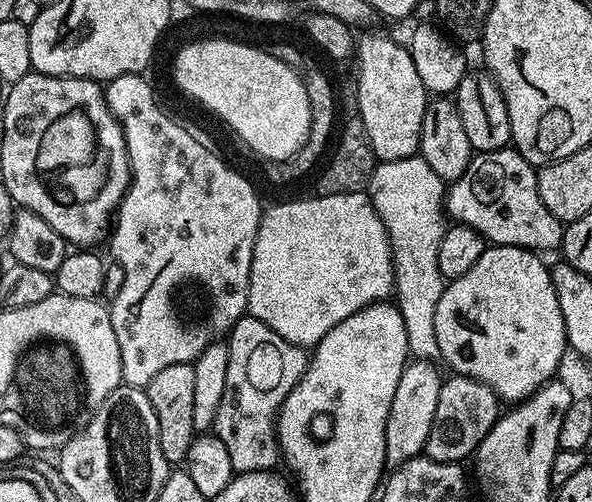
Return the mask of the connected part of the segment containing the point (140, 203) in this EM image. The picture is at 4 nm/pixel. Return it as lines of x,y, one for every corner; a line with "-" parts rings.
143,73
123,74
113,78
103,87
108,107
112,110
115,118
120,120
120,126
124,130
124,139
128,145
128,163
132,169
132,180
128,184
124,199
116,207
114,221
110,226
110,237
107,239
108,246
112,249
111,257
118,264
122,264
122,272
124,273
122,292
118,292
118,296
111,299
110,309
114,324
114,336
118,336
118,352
122,356
120,377
123,385
141,388
147,388
150,380
154,380
154,376
158,376
158,372
162,372
162,368
166,368
170,364
195,362
196,357
211,342
231,334
232,325
239,318
245,317
248,309
248,289
250,288
250,260
254,260
254,240
258,236
262,213
260,198
256,195
258,193
257,187
245,185
236,168
231,165
228,167
210,147
203,146
186,127
179,126
170,115
164,114
163,108
156,103
156,94
152,91
151,84
144,77

